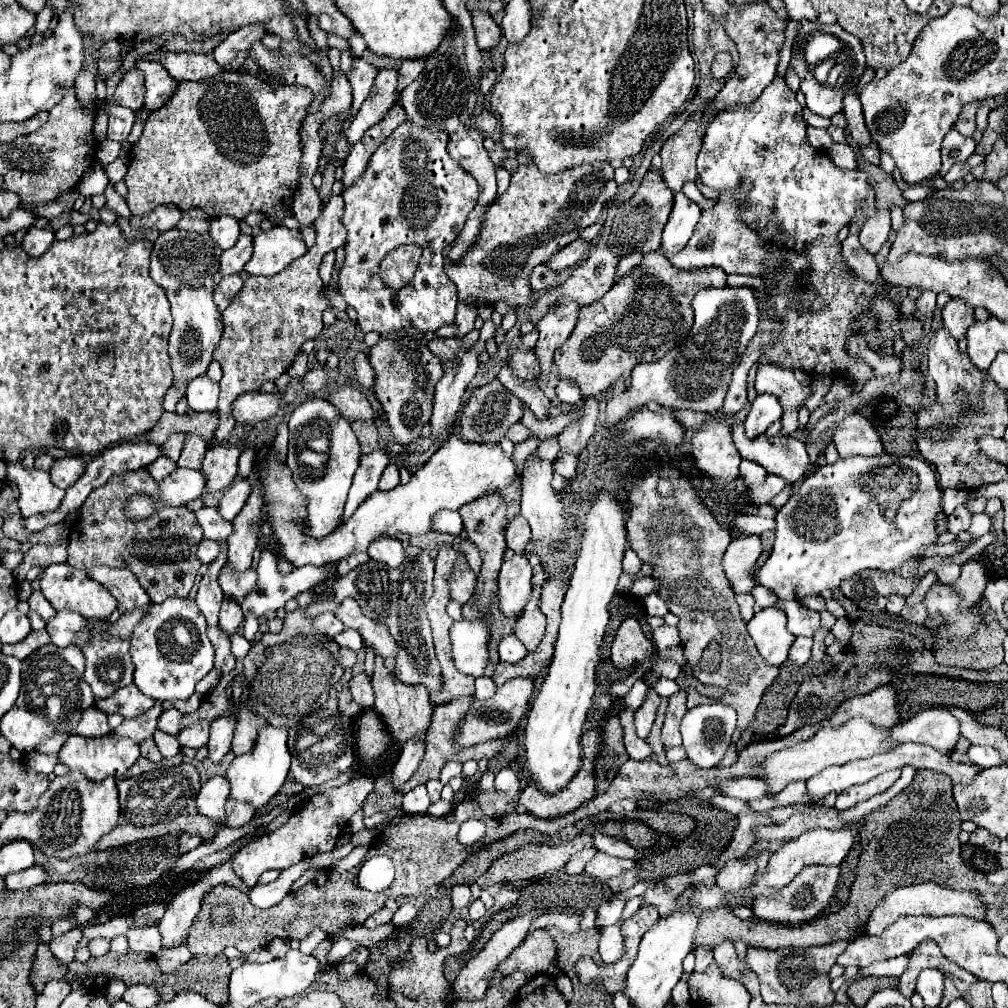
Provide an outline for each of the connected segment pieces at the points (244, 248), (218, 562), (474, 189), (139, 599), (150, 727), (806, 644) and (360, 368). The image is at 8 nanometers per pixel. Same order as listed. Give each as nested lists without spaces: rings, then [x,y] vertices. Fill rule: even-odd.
[[[240,234],[238,242],[230,250],[222,252],[222,258],[220,258],[220,272],[222,272],[222,276],[230,276],[230,274],[242,272],[244,264],[250,258],[252,258],[252,236]]]
[[[218,540],[218,544],[220,544],[220,556],[208,564],[208,572],[202,576],[200,588],[196,594],[196,604],[202,610],[202,614],[206,616],[206,622],[210,626],[218,624],[218,612],[220,612],[222,598],[224,598],[224,592],[218,584],[218,572],[227,561],[228,544],[226,540]]]
[[[404,122],[372,154],[372,160],[368,162],[364,176],[358,178],[354,186],[342,192],[342,198],[346,202],[342,222],[348,230],[348,240],[346,240],[346,260],[340,270],[338,282],[344,300],[358,312],[358,324],[364,332],[388,334],[404,328],[436,332],[442,326],[454,324],[458,294],[454,282],[442,270],[444,250],[462,232],[466,218],[478,200],[478,184],[456,160],[450,158],[446,144],[448,144],[446,132]],[[404,244],[416,244],[428,252],[422,252],[418,270],[408,286],[400,288],[398,292],[388,290],[380,280],[380,272],[378,272],[380,262],[384,260],[386,252],[392,252]]]
[[[100,566],[100,568],[88,568],[86,574],[92,580],[106,586],[112,592],[112,596],[116,596],[120,612],[128,612],[128,610],[142,608],[142,606],[150,604],[148,594],[144,592],[144,588],[136,580],[136,576],[132,572],[128,572],[126,568]]]
[[[156,702],[148,712],[144,712],[144,716],[136,716],[136,718],[126,718],[118,728],[116,734],[120,736],[128,736],[132,738],[136,744],[144,742],[146,738],[152,738],[154,730],[156,730],[156,720],[162,714],[162,702]]]
[[[800,636],[796,638],[796,642],[792,644],[790,648],[790,660],[796,664],[796,666],[802,666],[810,660],[810,648],[812,648],[812,638],[806,638],[806,636]]]
[[[358,352],[356,354],[356,374],[358,374],[358,382],[366,388],[372,388],[374,384],[374,372],[372,372],[372,366],[368,362],[368,354],[364,352]]]

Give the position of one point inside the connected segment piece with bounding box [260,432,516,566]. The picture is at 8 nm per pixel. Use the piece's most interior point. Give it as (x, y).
(459, 472)

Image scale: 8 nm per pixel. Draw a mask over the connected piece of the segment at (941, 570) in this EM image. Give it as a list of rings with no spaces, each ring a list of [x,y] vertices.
[[[936,562],[932,566],[932,572],[936,572],[938,582],[942,584],[952,584],[960,578],[960,566],[958,564],[944,564],[944,562]]]

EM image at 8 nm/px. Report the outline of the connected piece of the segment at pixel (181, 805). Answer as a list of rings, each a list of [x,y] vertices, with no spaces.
[[[180,764],[174,768],[158,768],[152,772],[144,772],[140,776],[124,778],[118,782],[120,790],[120,820],[116,828],[104,836],[96,848],[92,850],[108,850],[124,844],[132,844],[136,840],[146,840],[152,836],[164,836],[168,832],[196,832],[202,842],[212,842],[218,824],[212,824],[206,816],[196,810],[196,796],[200,792],[200,776],[192,764]]]

